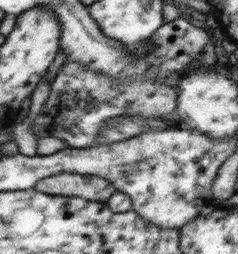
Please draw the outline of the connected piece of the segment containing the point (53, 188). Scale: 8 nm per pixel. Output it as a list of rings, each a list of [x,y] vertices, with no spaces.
[[[69,172],[47,176],[39,180],[33,188],[58,197],[78,197],[105,203],[117,191],[105,178]]]

